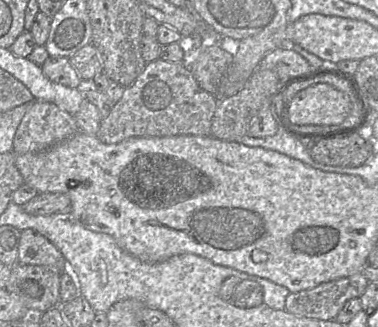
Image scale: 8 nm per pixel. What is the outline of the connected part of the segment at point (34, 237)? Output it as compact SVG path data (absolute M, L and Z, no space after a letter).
M34 229L21 231L18 263L45 266L59 273L68 270L68 262L60 250Z

